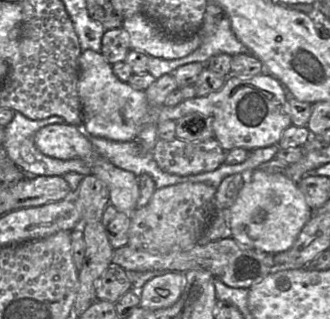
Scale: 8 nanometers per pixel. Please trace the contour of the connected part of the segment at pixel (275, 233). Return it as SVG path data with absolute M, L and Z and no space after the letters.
M253 170L251 181L244 184L230 211L231 237L239 244L276 254L294 244L313 210L297 183L283 173Z

